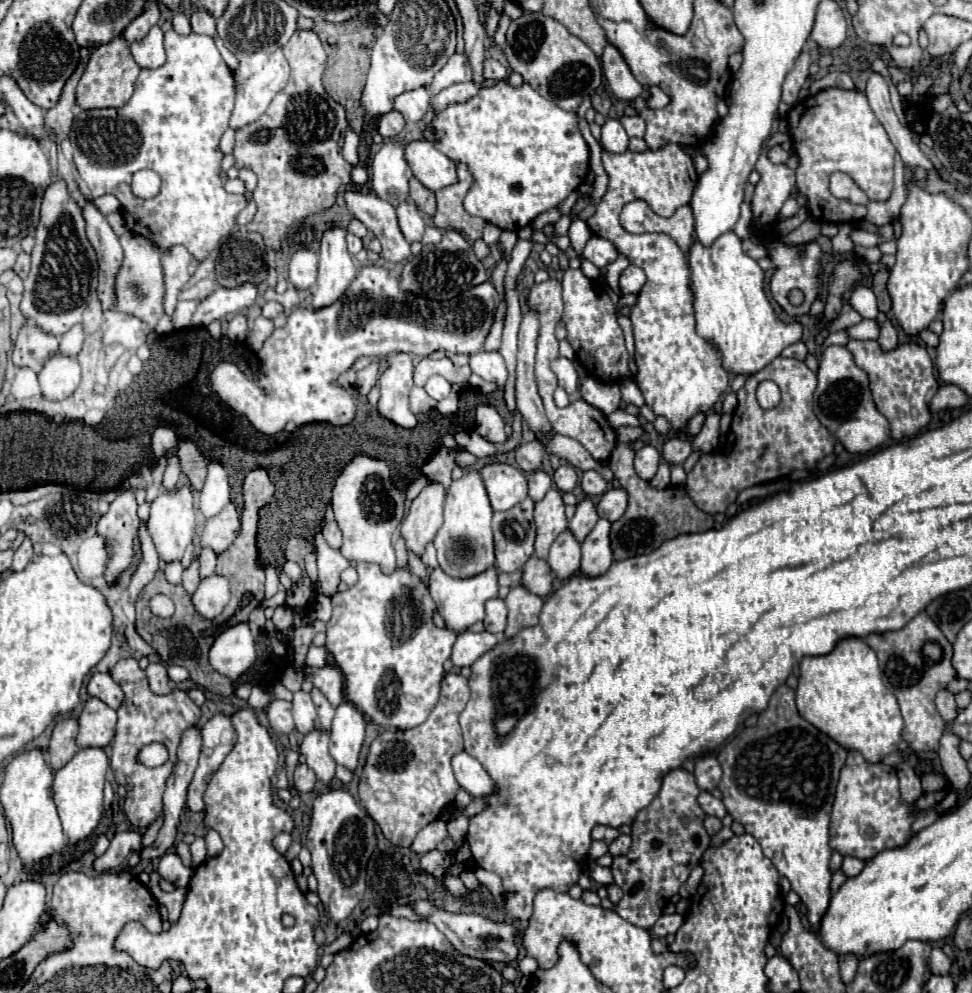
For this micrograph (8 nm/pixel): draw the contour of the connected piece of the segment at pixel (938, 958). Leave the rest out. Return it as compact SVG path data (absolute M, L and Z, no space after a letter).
M934 948L932 954L930 954L930 972L934 970L932 974L936 974L936 976L940 976L940 974L948 976L950 974L950 968L952 968L950 958L942 952L942 948Z

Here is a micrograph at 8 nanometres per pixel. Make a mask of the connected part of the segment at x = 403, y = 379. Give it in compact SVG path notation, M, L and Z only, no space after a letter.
M392 354L388 358L388 370L380 376L380 400L378 412L400 428L414 428L418 424L414 412L410 410L408 394L414 386L412 382L414 358L410 354Z

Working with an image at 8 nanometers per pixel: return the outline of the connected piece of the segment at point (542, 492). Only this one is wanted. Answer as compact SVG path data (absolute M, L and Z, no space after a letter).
M536 470L536 472L528 474L528 496L534 502L542 500L550 488L552 488L552 478L546 472Z

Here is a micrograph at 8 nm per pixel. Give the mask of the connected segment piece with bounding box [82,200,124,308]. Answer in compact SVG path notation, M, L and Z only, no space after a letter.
M86 200L82 208L82 216L86 220L86 234L90 244L94 246L98 254L98 300L102 302L102 308L114 306L114 280L118 274L118 268L122 264L122 246L118 242L118 236L112 232L110 224L106 222L104 214Z

